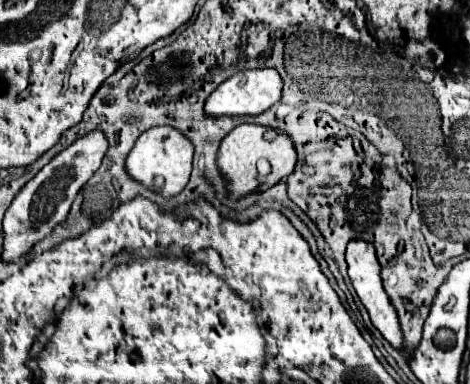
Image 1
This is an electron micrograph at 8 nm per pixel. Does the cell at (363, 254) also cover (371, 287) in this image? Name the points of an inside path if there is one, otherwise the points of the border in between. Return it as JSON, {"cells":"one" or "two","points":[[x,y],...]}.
{"cells":"one","points":[[364,271]]}

